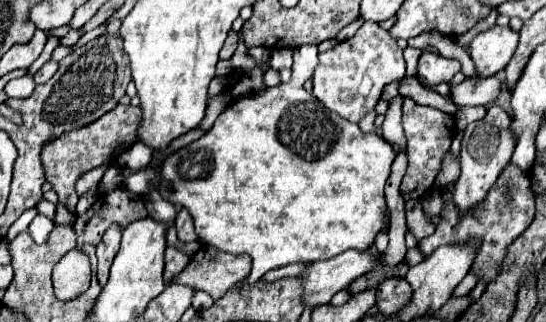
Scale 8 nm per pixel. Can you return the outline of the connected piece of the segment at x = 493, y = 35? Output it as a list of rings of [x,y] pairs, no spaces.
[[[493,25],[491,29],[477,33],[471,41],[471,59],[479,71],[479,77],[491,77],[499,73],[513,57],[519,43],[519,33],[511,27]]]

